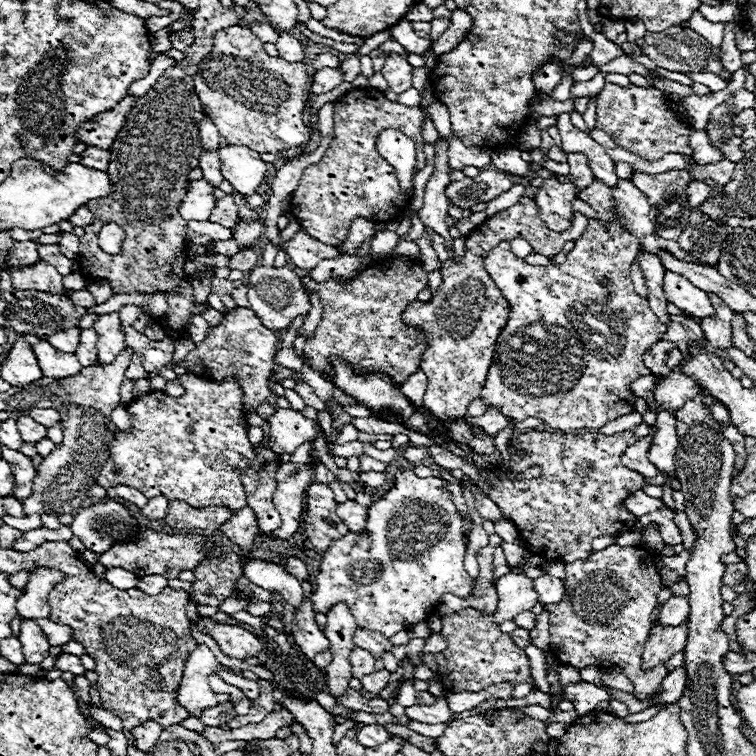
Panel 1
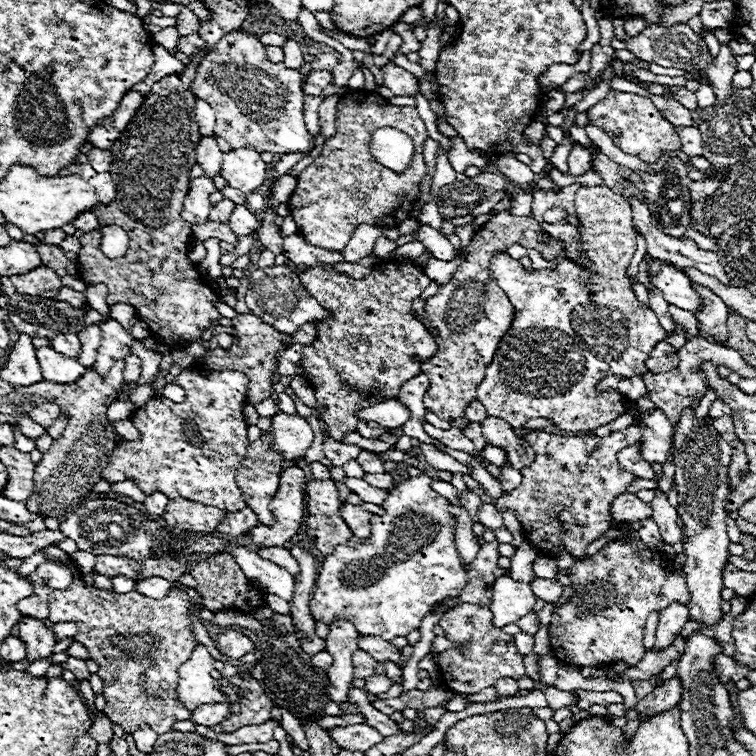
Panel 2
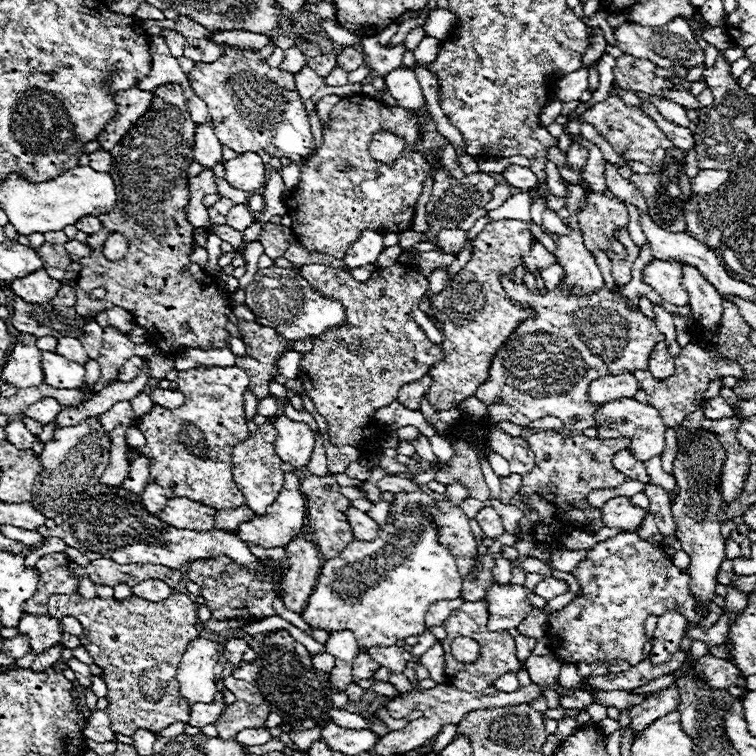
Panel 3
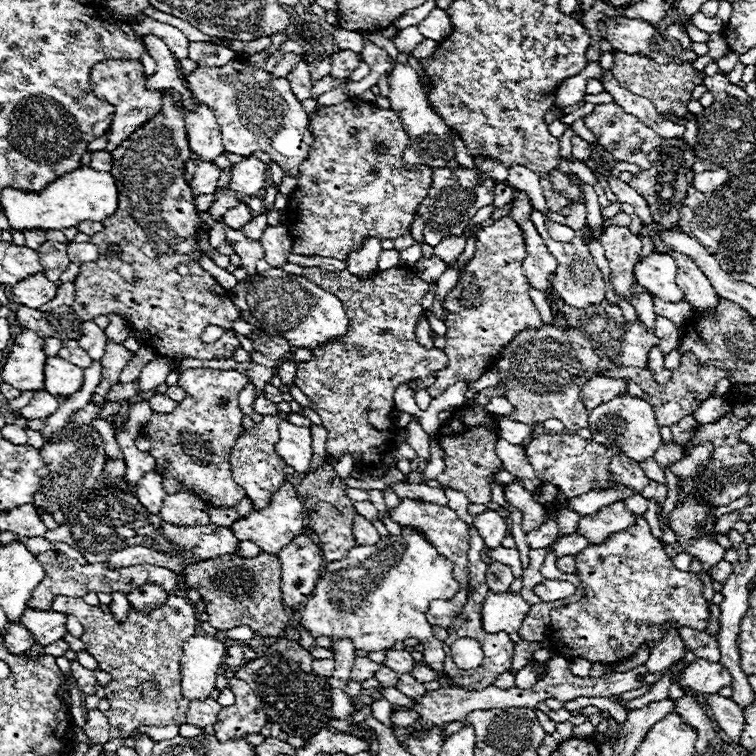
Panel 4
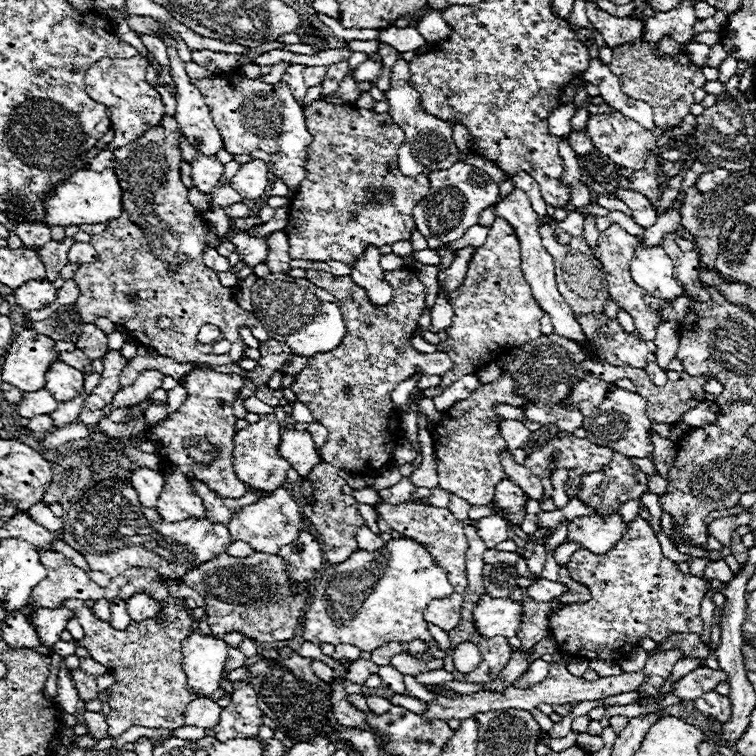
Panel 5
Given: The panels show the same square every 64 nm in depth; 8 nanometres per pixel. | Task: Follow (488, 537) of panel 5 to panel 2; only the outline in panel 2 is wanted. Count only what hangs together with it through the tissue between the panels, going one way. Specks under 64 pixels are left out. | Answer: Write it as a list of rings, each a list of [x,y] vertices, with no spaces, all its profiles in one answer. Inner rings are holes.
[[[482,504],[482,506],[478,508],[478,522],[480,522],[484,528],[496,532],[496,530],[502,528],[502,514],[496,510],[494,504]]]

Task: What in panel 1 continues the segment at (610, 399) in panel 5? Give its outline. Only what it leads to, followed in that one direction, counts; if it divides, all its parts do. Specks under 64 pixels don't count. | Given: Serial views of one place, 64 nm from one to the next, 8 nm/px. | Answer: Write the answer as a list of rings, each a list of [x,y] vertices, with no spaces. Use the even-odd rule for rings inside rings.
[[[660,410],[656,416],[656,424],[652,426],[652,446],[648,450],[648,460],[660,470],[660,472],[672,472],[674,470],[674,452],[676,452],[676,418],[672,418],[666,410]]]

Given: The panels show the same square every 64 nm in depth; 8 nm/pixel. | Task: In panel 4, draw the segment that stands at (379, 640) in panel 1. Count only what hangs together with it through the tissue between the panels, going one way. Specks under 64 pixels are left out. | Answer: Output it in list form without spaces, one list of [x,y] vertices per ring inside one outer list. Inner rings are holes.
[[[390,650],[386,654],[386,662],[384,662],[390,670],[394,670],[396,674],[410,674],[416,666],[416,662],[412,660],[412,656],[406,650]]]

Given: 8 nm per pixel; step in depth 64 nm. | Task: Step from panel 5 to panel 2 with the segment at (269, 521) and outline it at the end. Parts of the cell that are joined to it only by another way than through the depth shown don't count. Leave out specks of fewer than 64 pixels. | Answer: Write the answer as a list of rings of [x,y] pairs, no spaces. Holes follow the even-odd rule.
[[[298,466],[286,468],[282,472],[282,484],[270,504],[276,524],[258,524],[252,528],[252,542],[258,548],[284,546],[292,536],[298,534],[304,518],[304,486],[306,472]]]

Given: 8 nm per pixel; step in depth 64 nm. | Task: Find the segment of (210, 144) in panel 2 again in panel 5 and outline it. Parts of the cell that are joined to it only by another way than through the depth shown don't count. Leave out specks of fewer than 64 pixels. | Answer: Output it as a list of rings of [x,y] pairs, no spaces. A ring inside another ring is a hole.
[[[158,34],[158,38],[164,42],[166,52],[168,52],[168,58],[170,58],[170,72],[172,72],[172,80],[174,80],[174,86],[176,86],[176,112],[174,112],[174,118],[176,118],[176,122],[178,122],[178,128],[180,128],[182,134],[190,140],[192,146],[194,146],[196,140],[200,140],[202,146],[200,146],[198,150],[216,154],[216,152],[222,148],[222,136],[220,136],[218,128],[214,126],[210,108],[206,106],[200,90],[190,82],[190,78],[188,78],[188,74],[186,74],[186,70],[184,70],[184,62],[178,58],[178,52],[176,52],[176,40],[174,40],[170,34]]]

